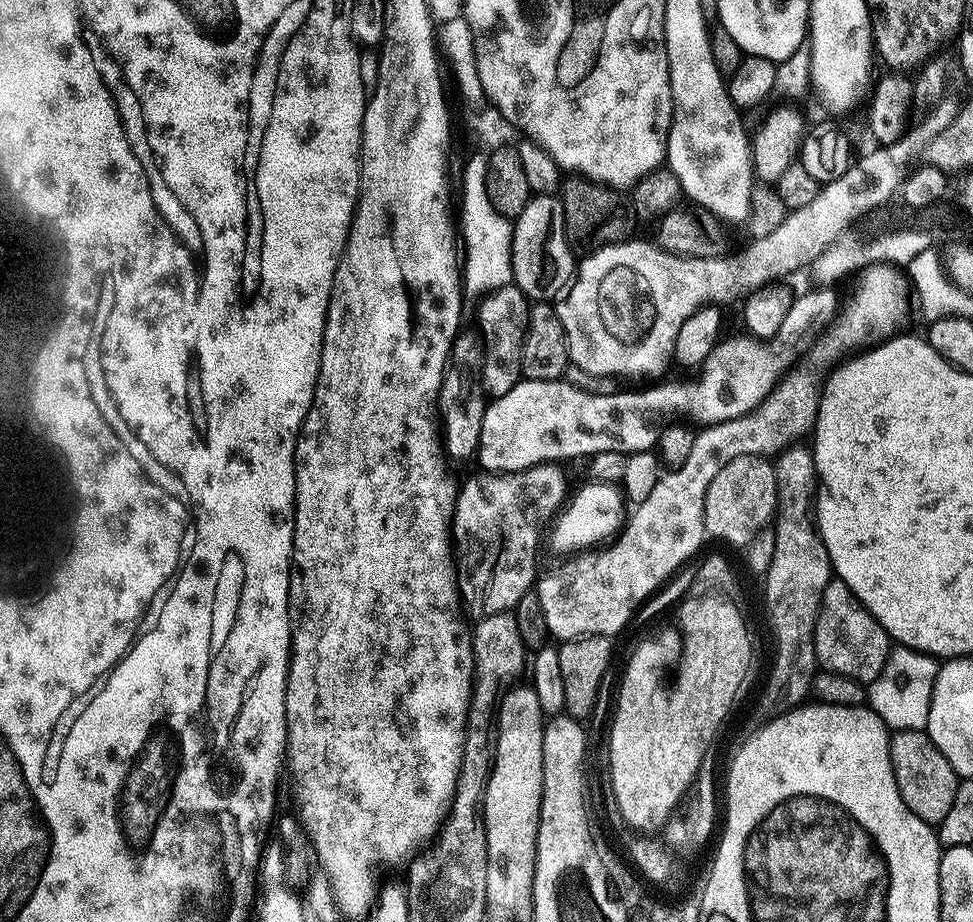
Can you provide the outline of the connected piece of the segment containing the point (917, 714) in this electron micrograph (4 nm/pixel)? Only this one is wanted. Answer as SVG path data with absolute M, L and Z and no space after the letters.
M893 647L889 651L886 666L880 671L878 678L867 685L867 703L889 729L898 732L914 728L927 729L937 671L937 657L928 656L925 652L916 652L913 648Z

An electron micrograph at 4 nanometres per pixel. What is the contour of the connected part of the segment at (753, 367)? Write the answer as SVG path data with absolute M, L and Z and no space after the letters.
M831 287L809 291L805 296L797 295L793 299L782 326L778 327L778 332L772 337L760 339L751 334L743 334L744 336L732 336L729 340L728 337L721 339L714 350L710 350L708 357L693 375L697 375L693 380L676 380L673 384L656 382L653 383L656 384L653 388L644 388L641 392L611 390L604 394L592 394L568 384L564 378L521 379L514 390L495 397L484 412L478 449L479 467L485 472L521 472L539 464L571 462L578 455L596 457L603 452L646 452L656 448L656 439L664 428L677 422L687 422L692 426L721 424L754 410L771 394L785 373L811 349L818 333L838 310L838 299L836 300L835 291Z

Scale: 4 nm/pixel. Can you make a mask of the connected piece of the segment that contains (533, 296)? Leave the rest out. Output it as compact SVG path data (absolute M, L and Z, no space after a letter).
M533 195L512 225L512 279L532 302L552 302L567 289L578 267L564 234L564 202L559 195Z

